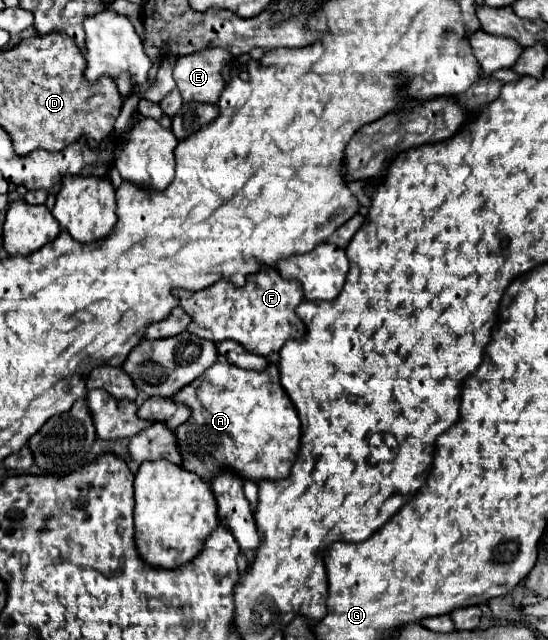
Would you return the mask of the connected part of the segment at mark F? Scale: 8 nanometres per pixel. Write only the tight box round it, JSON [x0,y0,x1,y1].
[179,267,305,361]

